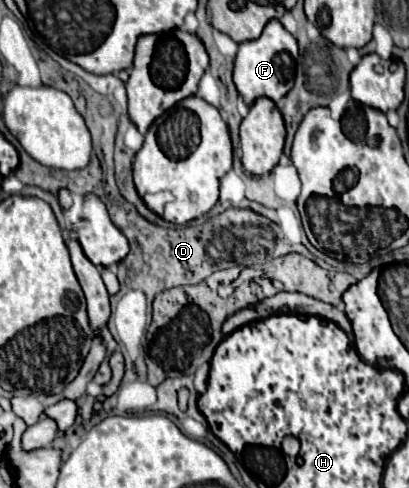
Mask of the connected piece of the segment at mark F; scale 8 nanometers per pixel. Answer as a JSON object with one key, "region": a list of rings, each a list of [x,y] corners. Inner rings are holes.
{"region":[[[270,21],[262,35],[254,41],[240,43],[234,59],[234,85],[246,105],[252,105],[260,97],[268,97],[278,103],[294,87],[294,69],[300,57],[296,39],[282,27],[280,21]]]}

